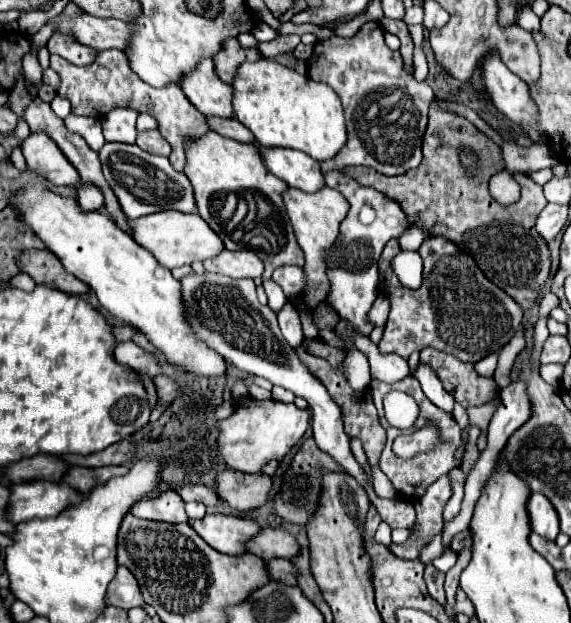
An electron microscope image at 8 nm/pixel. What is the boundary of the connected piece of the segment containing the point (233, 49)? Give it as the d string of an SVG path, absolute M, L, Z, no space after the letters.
M231 38L231 40L227 40L227 44L223 44L219 54L213 58L213 62L219 72L219 78L223 82L233 82L235 72L243 62L247 62L247 60L255 62L259 58L261 58L259 48L241 48L237 38Z

